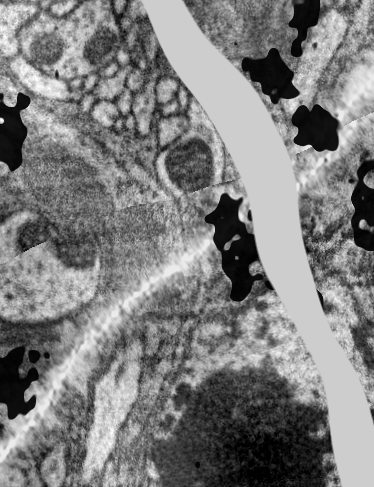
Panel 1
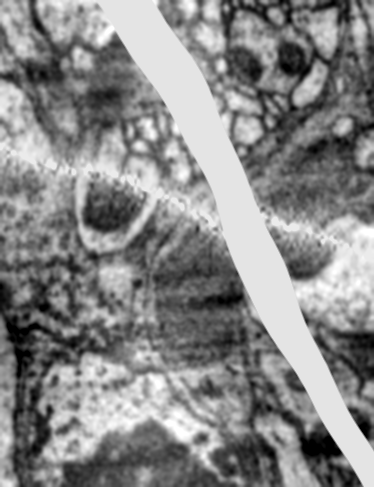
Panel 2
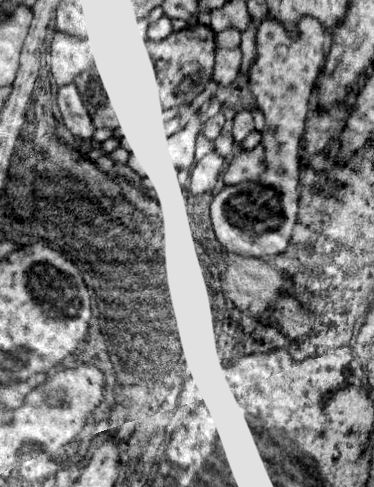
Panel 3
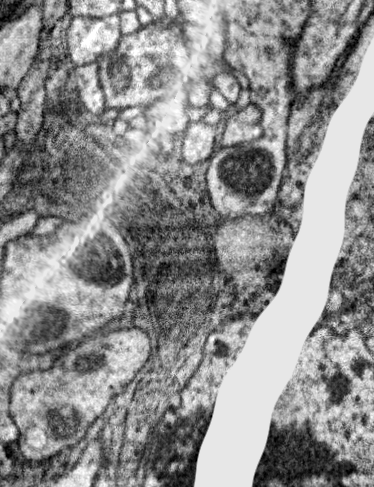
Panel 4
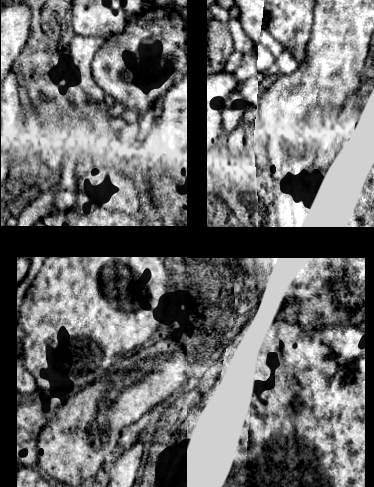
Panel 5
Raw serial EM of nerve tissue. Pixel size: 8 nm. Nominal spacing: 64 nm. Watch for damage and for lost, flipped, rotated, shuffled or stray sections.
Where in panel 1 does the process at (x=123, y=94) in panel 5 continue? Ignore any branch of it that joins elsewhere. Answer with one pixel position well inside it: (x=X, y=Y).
(x=79, y=46)

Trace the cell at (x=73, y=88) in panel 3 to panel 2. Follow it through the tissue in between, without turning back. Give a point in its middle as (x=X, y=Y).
(x=310, y=88)

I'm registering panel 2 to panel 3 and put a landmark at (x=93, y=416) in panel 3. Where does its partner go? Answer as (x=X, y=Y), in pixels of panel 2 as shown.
(x=268, y=397)

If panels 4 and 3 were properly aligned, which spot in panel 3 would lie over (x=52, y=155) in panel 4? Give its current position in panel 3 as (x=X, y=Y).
(x=22, y=174)

